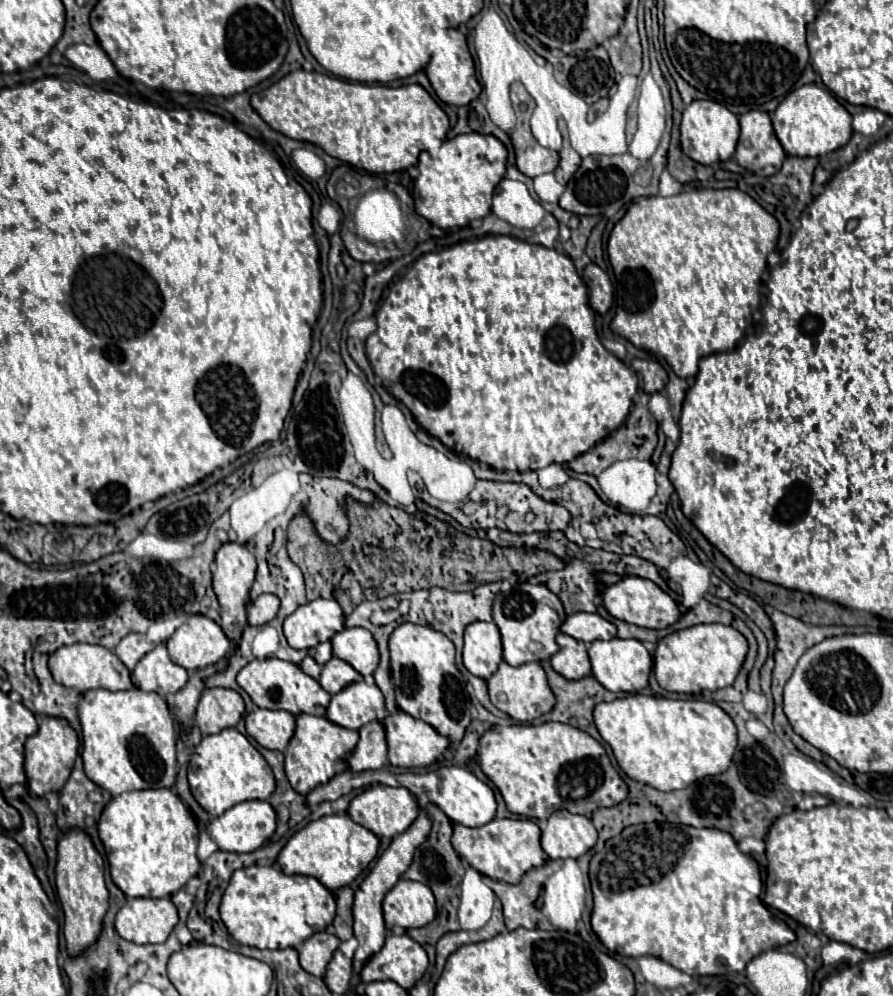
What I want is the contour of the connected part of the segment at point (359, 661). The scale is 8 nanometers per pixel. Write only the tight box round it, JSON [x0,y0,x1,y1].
[332,627,378,677]

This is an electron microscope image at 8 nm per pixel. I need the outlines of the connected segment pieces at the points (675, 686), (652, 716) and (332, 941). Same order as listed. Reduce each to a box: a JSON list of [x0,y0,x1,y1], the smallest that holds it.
[[654,623,748,693],[594,693,736,791],[298,931,340,977]]

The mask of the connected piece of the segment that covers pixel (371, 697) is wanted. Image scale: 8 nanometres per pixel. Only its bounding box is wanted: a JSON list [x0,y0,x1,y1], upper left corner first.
[326,681,384,729]

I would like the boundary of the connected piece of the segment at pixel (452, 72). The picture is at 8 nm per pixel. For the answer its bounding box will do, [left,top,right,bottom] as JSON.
[424,29,480,105]

